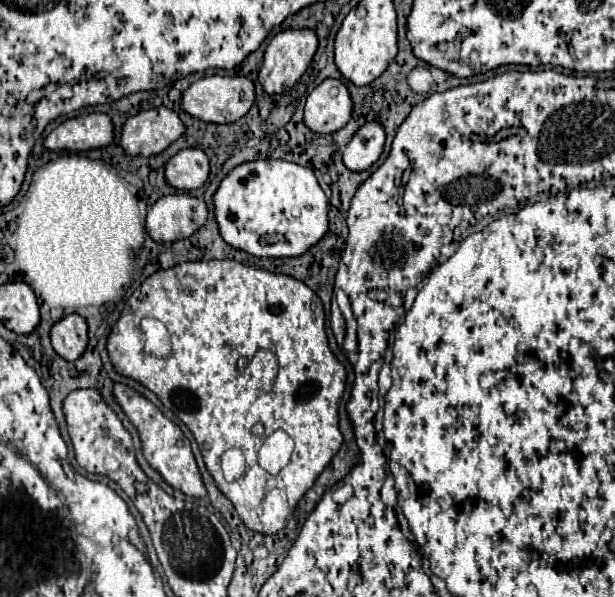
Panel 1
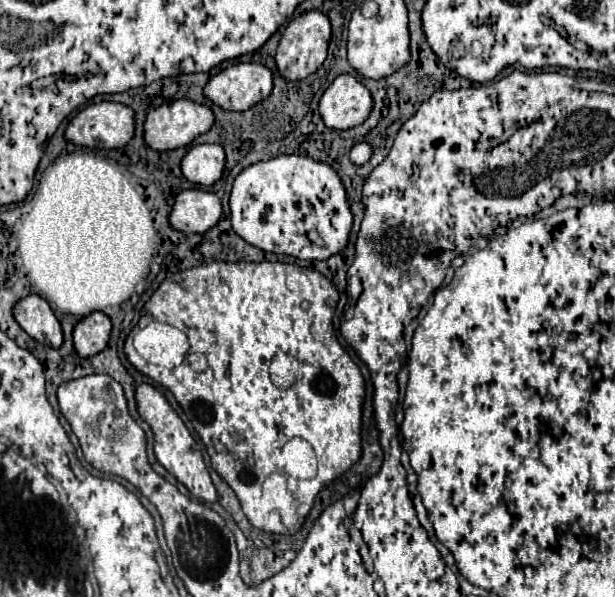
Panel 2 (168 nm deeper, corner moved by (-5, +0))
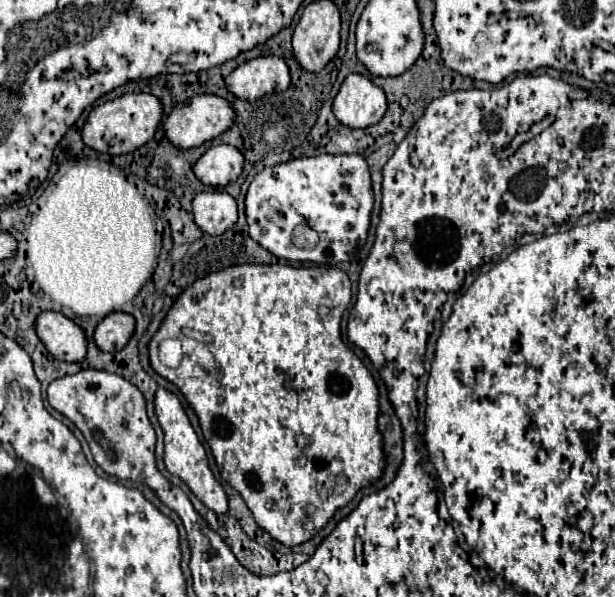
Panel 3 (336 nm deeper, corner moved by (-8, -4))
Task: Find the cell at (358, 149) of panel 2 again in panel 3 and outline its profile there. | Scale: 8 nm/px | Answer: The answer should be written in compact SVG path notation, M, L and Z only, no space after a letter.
M321 154L311 158L297 158L285 164L263 168L249 186L245 198L245 214L249 224L249 236L265 250L279 258L335 264L345 262L357 254L365 244L369 232L369 218L373 210L373 186L369 166L359 154Z

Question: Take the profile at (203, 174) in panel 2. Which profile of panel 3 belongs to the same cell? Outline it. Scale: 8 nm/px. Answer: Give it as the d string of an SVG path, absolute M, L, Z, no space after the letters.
M219 144L209 148L193 166L195 176L215 188L223 188L229 182L235 182L243 172L243 154L229 144Z

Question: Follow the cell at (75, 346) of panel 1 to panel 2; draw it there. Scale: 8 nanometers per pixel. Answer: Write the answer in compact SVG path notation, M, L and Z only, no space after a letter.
M92 312L86 318L82 318L74 326L74 332L72 332L74 350L78 352L78 356L88 358L88 356L102 352L108 344L110 328L112 328L112 324L110 324L108 316L102 312Z

